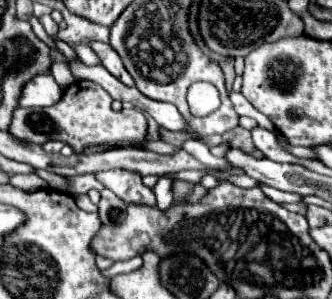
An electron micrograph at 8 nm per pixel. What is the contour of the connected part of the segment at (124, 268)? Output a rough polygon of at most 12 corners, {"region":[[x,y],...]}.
{"region":[[142,258],[114,262],[104,274],[114,278],[142,266]]}

